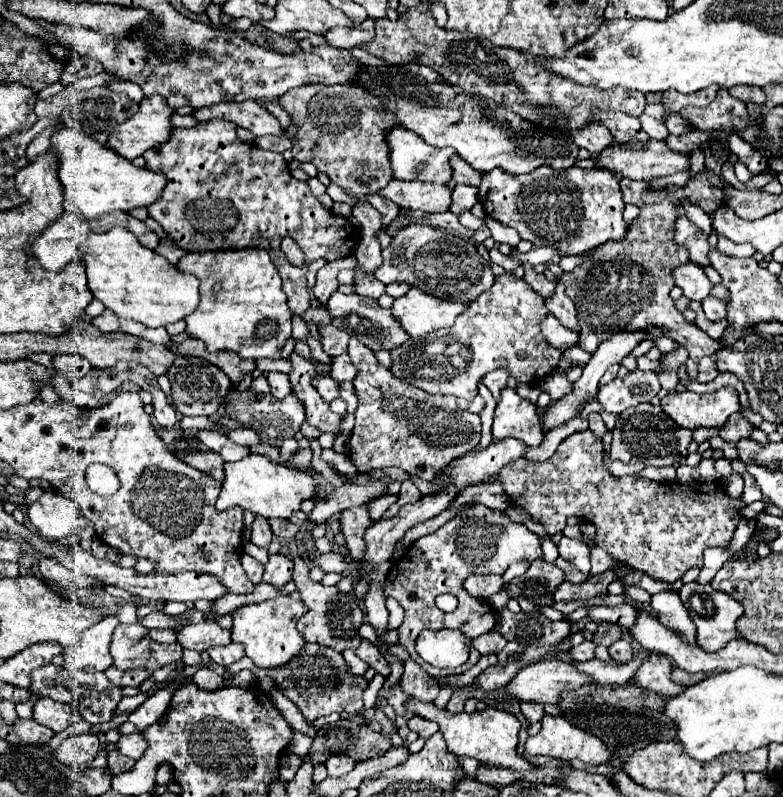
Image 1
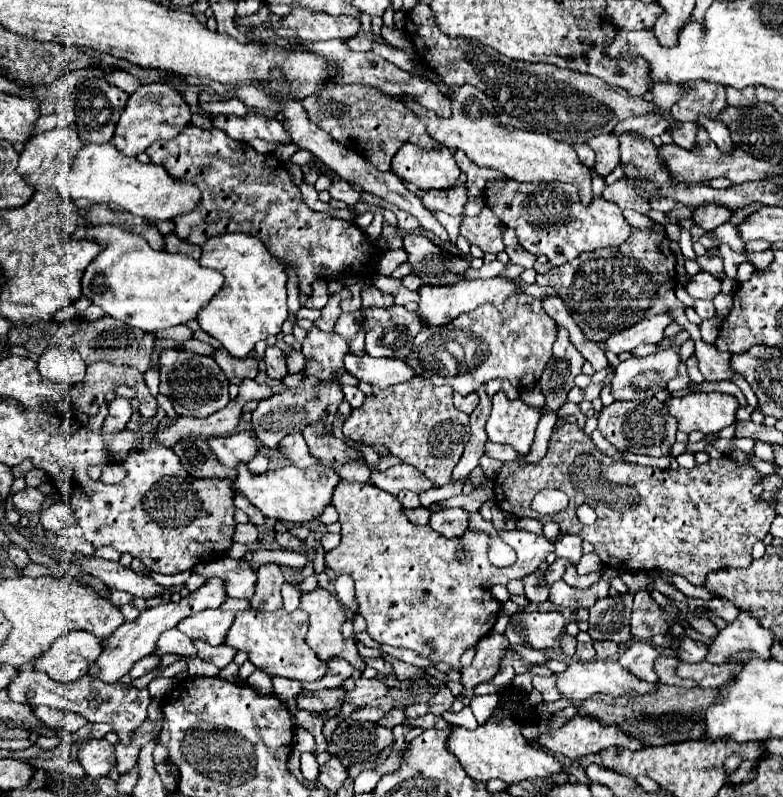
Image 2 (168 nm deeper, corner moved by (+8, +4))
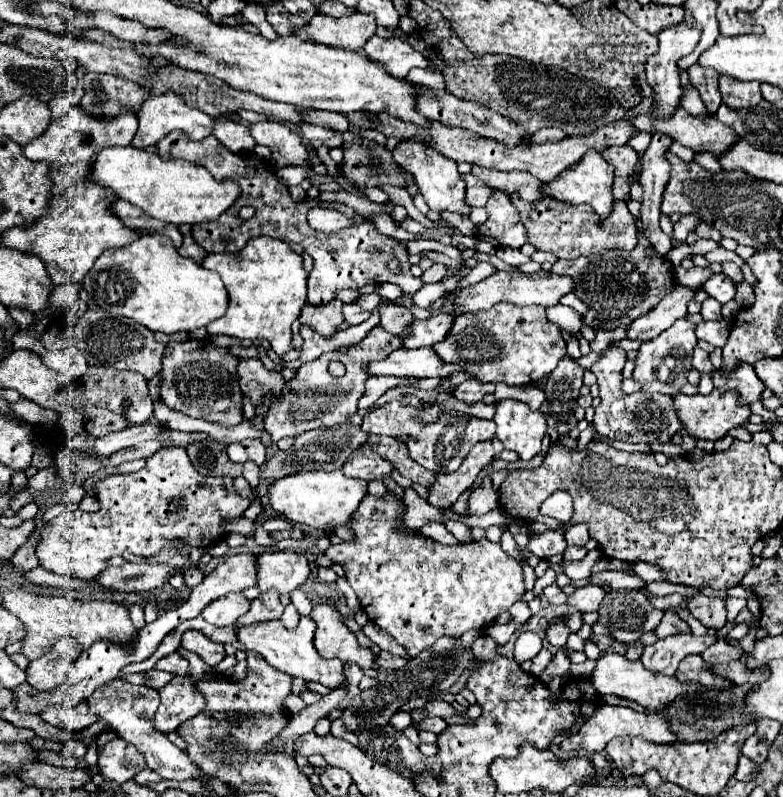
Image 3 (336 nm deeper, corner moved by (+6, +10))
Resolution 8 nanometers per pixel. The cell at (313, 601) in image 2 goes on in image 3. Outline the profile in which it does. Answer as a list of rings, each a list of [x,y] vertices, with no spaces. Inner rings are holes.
[[[320,598],[314,604],[310,618],[316,622],[314,648],[322,658],[340,658],[342,662],[356,662],[362,668],[372,666],[372,650],[358,644],[356,636],[342,622],[338,608],[330,600]]]

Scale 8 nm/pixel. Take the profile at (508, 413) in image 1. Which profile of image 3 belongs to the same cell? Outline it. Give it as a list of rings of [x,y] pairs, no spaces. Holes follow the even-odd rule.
[[[500,400],[494,404],[496,436],[506,450],[514,450],[522,460],[530,460],[540,452],[546,434],[546,420],[540,410],[530,410],[528,404],[518,400]]]

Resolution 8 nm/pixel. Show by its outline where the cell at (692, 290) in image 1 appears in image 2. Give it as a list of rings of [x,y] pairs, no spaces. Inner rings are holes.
[[[698,272],[696,276],[692,276],[692,280],[686,286],[688,294],[692,298],[702,298],[702,300],[712,300],[718,292],[720,292],[720,280],[714,278],[708,272]]]

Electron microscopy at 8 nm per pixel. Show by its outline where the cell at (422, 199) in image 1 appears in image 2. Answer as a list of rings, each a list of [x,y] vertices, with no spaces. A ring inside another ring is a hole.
[[[460,184],[450,190],[420,190],[420,198],[424,206],[432,212],[446,212],[450,216],[464,216],[464,206],[468,202],[468,192],[466,184]]]

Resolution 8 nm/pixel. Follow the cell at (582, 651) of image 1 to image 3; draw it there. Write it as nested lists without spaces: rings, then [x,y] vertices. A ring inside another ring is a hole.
[[[554,622],[548,630],[546,630],[546,636],[548,636],[548,642],[556,648],[564,648],[566,646],[566,640],[570,636],[570,628],[564,624],[564,622]]]

